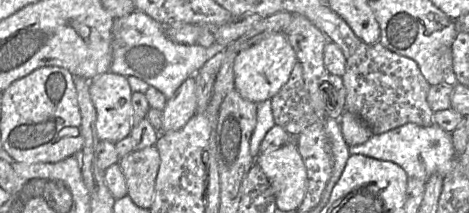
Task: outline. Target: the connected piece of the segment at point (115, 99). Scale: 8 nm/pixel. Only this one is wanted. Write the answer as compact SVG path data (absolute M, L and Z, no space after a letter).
M108 71L89 81L99 140L116 143L132 130L132 91L126 76Z

